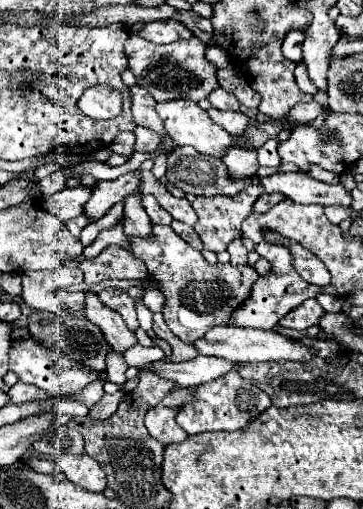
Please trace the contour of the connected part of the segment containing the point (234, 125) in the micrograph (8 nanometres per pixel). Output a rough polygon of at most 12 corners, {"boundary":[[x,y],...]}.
{"boundary":[[210,108],[212,122],[232,136],[248,126],[244,112],[222,112]]}

